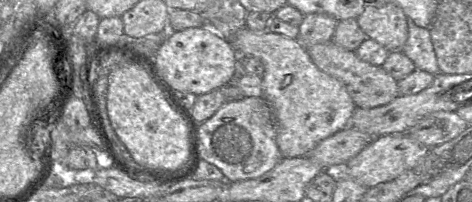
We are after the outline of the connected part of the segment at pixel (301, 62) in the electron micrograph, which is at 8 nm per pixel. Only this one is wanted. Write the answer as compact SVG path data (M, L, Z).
M245 26L236 33L233 45L237 53L257 57L264 64L262 97L272 109L283 158L306 156L320 141L348 127L356 105L341 81L316 67L298 39L268 30L254 32Z

